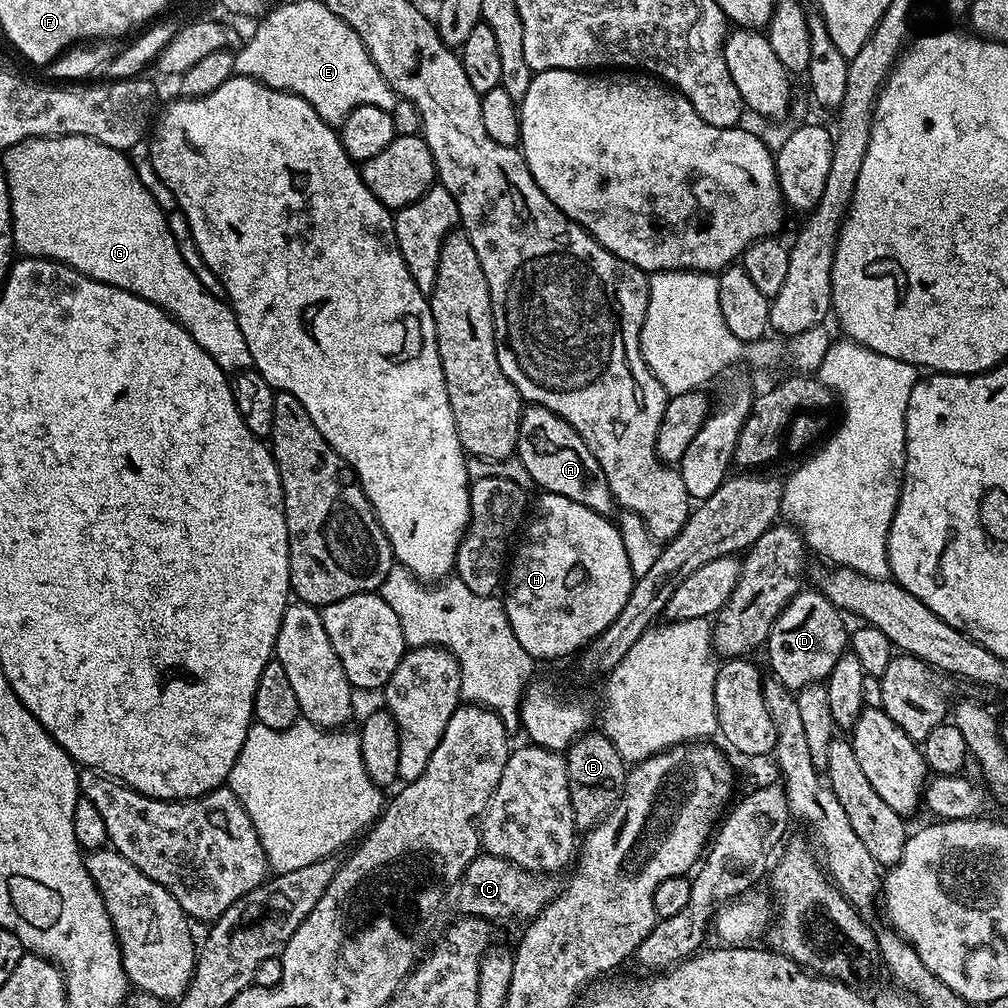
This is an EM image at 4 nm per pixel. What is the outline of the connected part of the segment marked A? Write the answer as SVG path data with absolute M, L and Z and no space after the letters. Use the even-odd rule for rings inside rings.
M528 404L521 407L516 439L515 459L530 474L532 484L540 487L541 493L562 494L570 502L578 502L599 516L613 515L612 491L586 442L558 414L546 410L541 404Z

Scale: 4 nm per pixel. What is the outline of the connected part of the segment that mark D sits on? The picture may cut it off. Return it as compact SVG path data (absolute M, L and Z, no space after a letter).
M801 590L778 614L768 635L766 653L771 675L782 681L789 690L799 690L824 682L834 664L845 654L850 644L850 632L844 629L845 617L818 590Z

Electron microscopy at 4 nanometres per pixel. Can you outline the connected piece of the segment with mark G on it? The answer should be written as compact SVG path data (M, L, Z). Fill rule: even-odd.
M35 136L3 149L2 156L4 156L2 171L6 174L8 197L12 207L12 242L15 251L21 257L37 256L43 260L57 260L60 264L68 264L72 268L77 268L79 272L87 274L98 282L106 282L110 286L134 294L138 298L146 298L146 302L154 302L172 319L178 321L190 334L190 338L194 338L194 342L198 342L198 346L202 346L202 350L206 350L206 354L210 354L210 358L214 358L214 362L218 362L218 366L226 374L235 374L252 368L250 346L246 346L246 338L242 338L242 330L238 330L238 322L236 315L232 313L232 305L228 303L227 299L215 296L205 286L202 286L195 276L195 272L187 266L182 254L179 253L178 242L174 240L174 236L170 232L166 213L159 208L158 203L154 202L154 198L150 196L150 192L146 190L145 186L142 186L141 179L138 178L134 166L131 165L129 157L125 153L85 136Z

